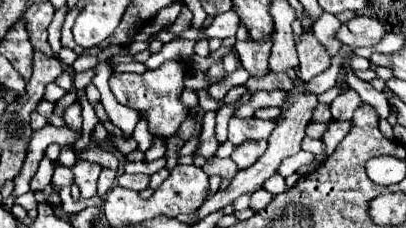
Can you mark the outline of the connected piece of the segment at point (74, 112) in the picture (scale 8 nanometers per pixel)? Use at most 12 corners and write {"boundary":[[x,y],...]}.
{"boundary":[[81,105],[65,111],[63,119],[71,131],[81,135]]}

